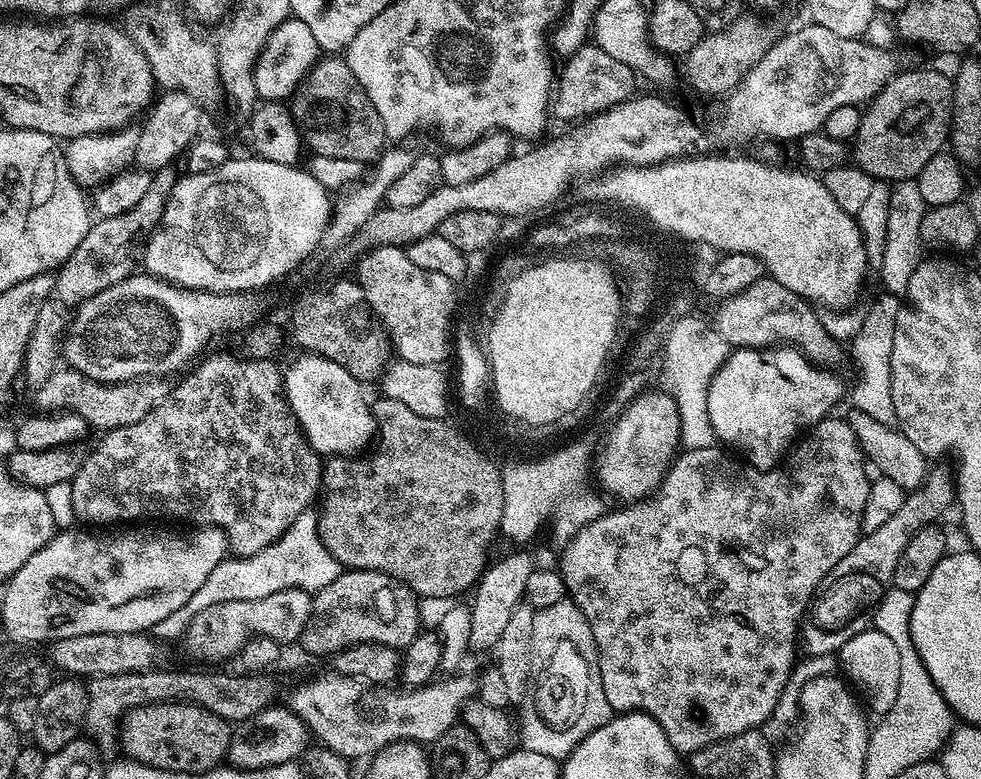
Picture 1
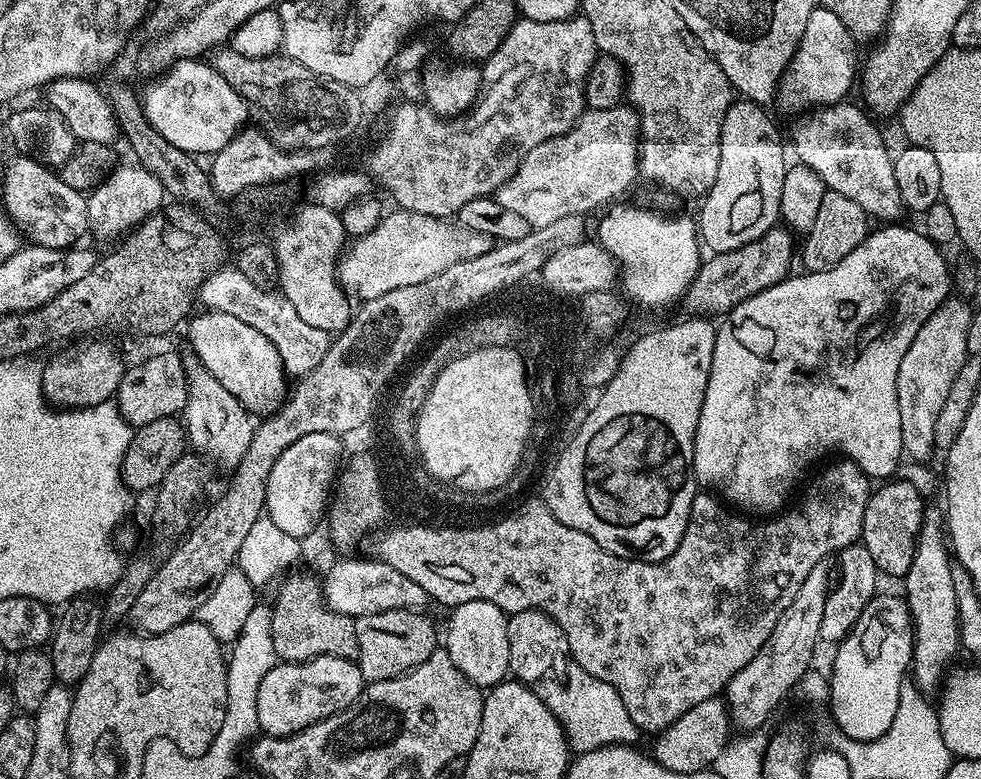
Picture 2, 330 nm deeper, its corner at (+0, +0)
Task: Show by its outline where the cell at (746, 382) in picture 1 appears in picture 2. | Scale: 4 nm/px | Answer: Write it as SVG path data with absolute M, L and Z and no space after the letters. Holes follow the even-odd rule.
M892 222L877 227L880 228L877 232L876 229L869 231L864 241L854 246L854 250L850 250L850 254L846 254L838 266L821 272L805 271L804 276L789 275L787 280L746 298L723 317L724 325L716 328L710 378L694 434L694 474L701 489L711 490L729 505L737 504L738 507L745 508L740 509L745 513L757 512L757 517L768 518L779 513L789 503L788 495L800 472L806 471L815 460L820 460L831 452L840 452L836 454L845 460L853 460L873 481L884 482L897 475L905 455L902 418L898 414L898 366L902 366L902 358L906 358L906 350L910 350L910 342L914 342L926 318L930 318L930 314L938 310L938 306L942 306L942 302L949 299L953 291L950 264L944 261L939 246L930 237L923 236L912 228L899 228L900 226L899 223Z

